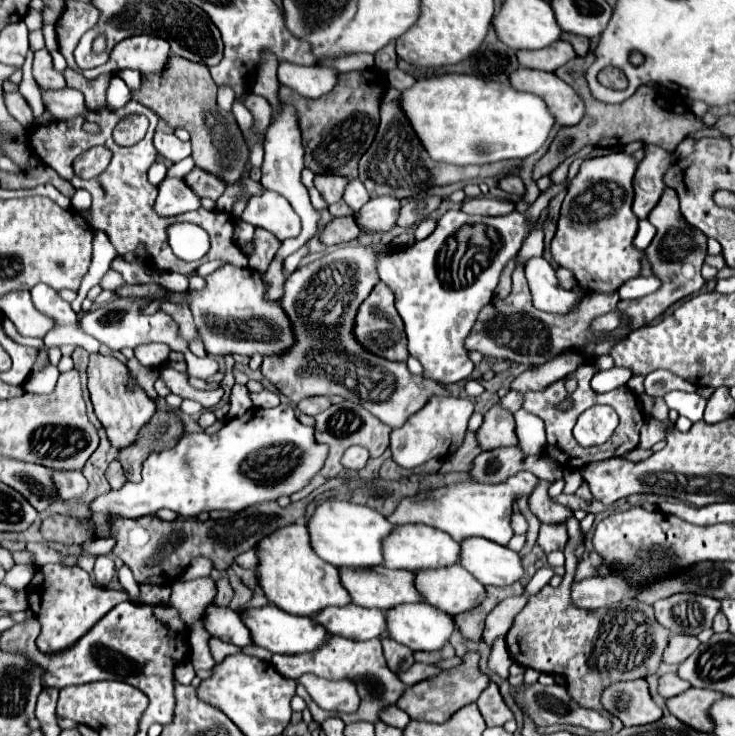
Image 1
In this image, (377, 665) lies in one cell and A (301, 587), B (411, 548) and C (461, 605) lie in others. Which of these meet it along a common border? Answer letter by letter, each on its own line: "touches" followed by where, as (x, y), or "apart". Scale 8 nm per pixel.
A: apart
B: apart
C: apart

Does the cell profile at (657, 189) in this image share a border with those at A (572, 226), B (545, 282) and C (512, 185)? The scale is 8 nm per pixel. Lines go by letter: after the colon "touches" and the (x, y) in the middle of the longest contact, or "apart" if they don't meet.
A: touches (634, 193)
B: apart
C: apart

